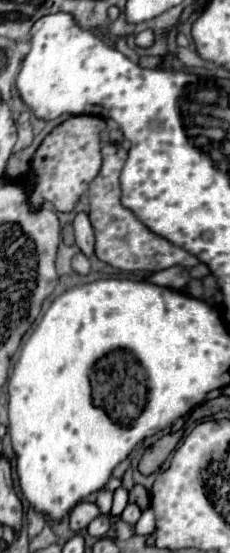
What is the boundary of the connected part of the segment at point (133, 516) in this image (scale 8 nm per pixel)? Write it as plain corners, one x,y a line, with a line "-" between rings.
128,504
128,506
124,508
124,512
122,512
122,516
120,516
120,518
122,518
124,522
128,522
128,524
132,524
132,526
134,526
134,524
138,522
140,514
142,514
142,510
140,510
136,504

